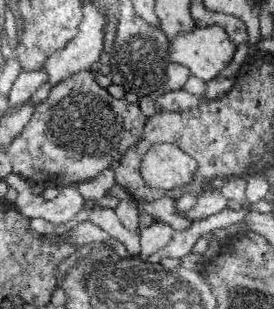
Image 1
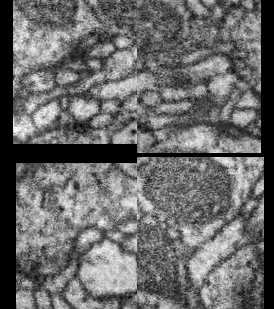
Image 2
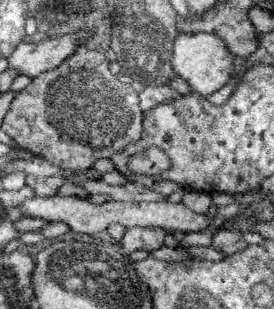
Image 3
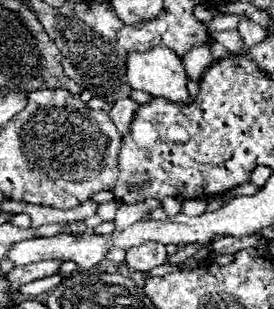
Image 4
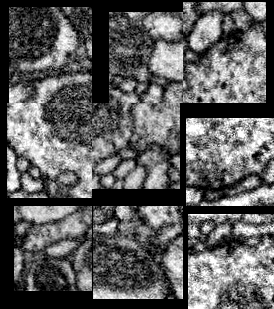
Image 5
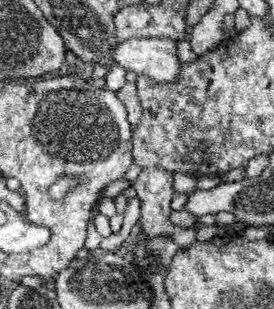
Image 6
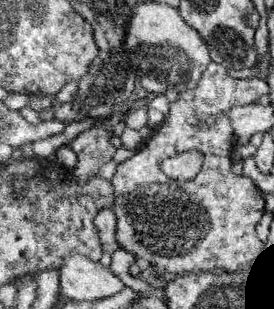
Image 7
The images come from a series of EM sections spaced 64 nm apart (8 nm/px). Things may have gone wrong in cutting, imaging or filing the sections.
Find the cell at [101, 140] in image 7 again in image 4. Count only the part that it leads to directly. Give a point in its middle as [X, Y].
[144, 258]

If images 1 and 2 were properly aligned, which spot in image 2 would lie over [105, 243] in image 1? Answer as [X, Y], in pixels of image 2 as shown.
[167, 66]

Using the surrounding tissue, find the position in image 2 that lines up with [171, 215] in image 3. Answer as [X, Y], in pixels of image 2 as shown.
[102, 94]

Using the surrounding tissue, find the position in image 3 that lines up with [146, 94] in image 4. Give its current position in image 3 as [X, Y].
[180, 78]

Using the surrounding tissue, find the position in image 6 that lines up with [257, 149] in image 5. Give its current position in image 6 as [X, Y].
[248, 138]

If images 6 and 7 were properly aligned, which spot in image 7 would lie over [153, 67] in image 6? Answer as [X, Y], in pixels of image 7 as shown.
[82, 268]

